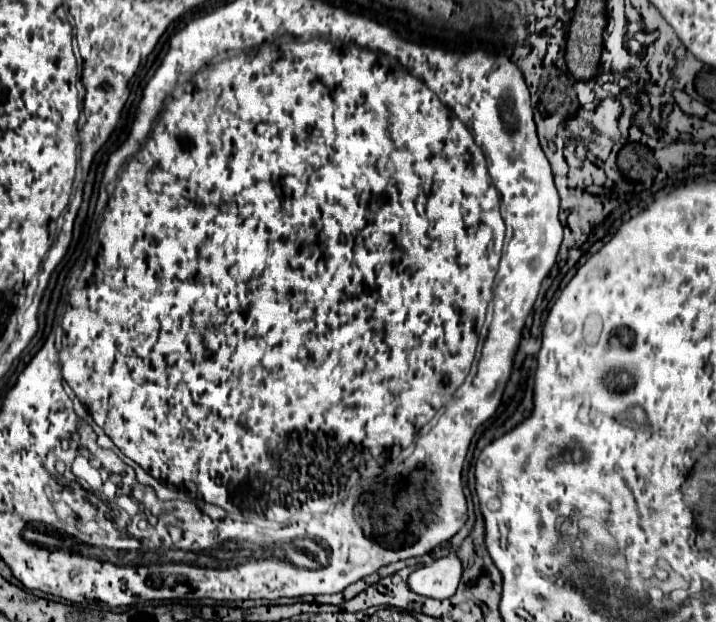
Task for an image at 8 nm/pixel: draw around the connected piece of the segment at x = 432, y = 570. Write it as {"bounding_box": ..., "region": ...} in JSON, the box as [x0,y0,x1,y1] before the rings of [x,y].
{"bounding_box":[408,555,462,599],"region":[[[456,555],[440,557],[430,565],[424,565],[408,575],[408,589],[412,593],[432,597],[432,599],[448,599],[456,593],[456,587],[462,577],[462,563]]]}

